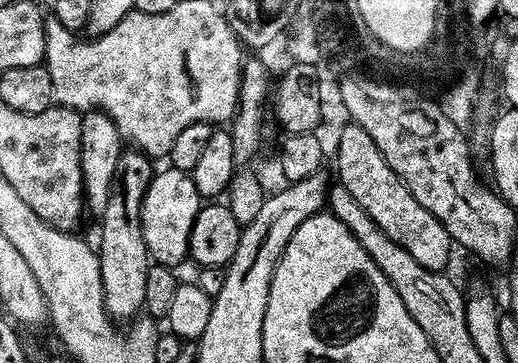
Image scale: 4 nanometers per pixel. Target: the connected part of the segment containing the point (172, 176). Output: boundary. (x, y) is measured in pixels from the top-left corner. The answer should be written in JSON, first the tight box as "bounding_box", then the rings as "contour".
{"bounding_box":[142,167,203,267],"contour":[[[166,167],[163,173],[162,170],[155,172],[142,204],[144,243],[150,252],[151,262],[178,267],[182,260],[187,260],[192,223],[196,223],[196,215],[203,204],[203,198],[196,191],[193,176],[187,170]]]}

